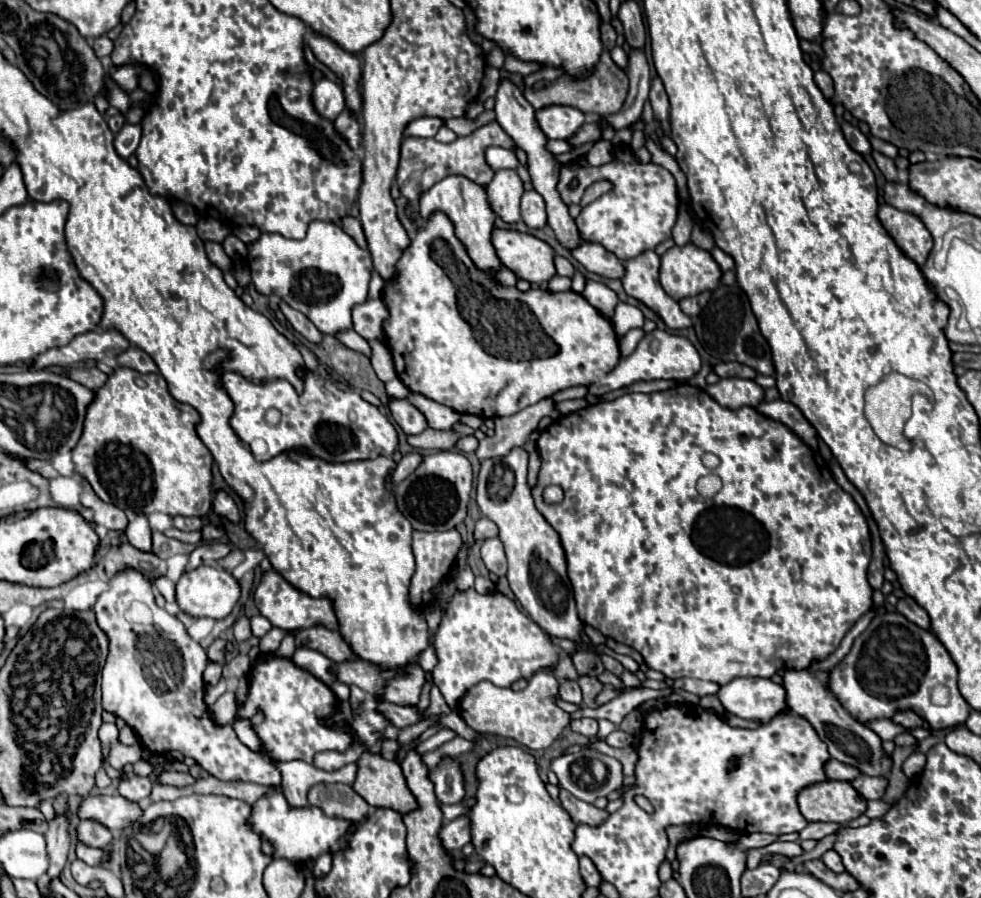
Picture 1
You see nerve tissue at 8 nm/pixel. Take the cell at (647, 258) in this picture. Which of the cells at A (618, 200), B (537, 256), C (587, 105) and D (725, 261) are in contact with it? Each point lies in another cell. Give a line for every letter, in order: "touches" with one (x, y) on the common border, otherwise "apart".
A: touches (638, 254)
B: apart
C: apart
D: apart

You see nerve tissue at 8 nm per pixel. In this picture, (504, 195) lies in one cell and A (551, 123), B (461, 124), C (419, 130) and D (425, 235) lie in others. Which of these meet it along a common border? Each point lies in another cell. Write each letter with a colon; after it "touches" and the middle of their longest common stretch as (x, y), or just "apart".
A: apart
B: apart
C: apart
D: apart

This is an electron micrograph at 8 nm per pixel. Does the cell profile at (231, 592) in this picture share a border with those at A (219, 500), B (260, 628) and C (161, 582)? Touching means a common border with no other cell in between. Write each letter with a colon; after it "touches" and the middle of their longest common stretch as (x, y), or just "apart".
A: apart
B: apart
C: touches (174, 591)

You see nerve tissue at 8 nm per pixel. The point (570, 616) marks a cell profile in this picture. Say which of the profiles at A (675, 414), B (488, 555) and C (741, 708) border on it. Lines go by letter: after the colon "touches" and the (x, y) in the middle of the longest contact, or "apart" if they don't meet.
A: touches (562, 550)
B: touches (504, 554)
C: apart

